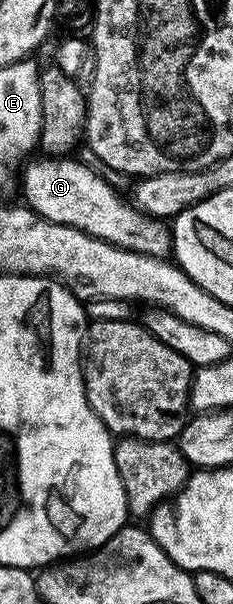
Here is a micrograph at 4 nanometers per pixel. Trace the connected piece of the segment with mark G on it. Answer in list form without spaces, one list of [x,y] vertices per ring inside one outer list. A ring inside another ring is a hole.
[[[74,157],[40,158],[26,162],[23,167],[23,174],[19,179],[19,187],[22,192],[25,190],[26,200],[24,199],[24,202],[29,210],[34,211],[37,215],[42,215],[47,221],[71,225],[97,239],[113,243],[117,247],[125,247],[128,251],[138,251],[144,255],[156,255],[158,257],[168,256],[172,252],[171,227],[164,218],[154,218],[142,212],[126,196],[124,199],[99,172],[92,171],[87,164],[80,163],[79,160],[73,159]]]

